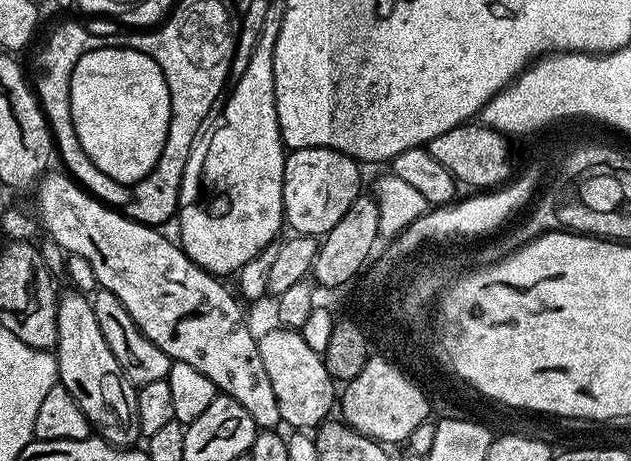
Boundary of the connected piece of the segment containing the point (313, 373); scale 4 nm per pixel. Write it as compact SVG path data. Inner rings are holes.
M274 327L258 338L261 363L269 375L277 407L281 407L281 422L295 431L311 431L332 416L331 408L337 405L336 382L326 369L324 358L309 343L305 343L298 329Z

